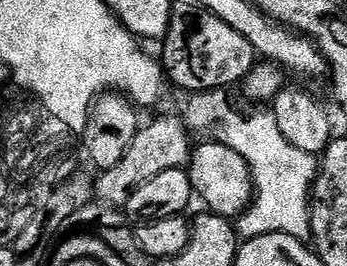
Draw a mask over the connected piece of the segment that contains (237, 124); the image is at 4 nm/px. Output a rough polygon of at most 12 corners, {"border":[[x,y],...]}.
{"border":[[191,94],[180,118],[247,163],[243,240],[310,239],[319,156],[291,145],[273,110]]}

